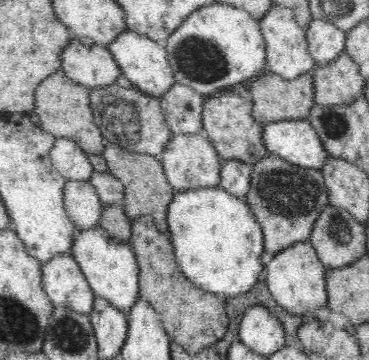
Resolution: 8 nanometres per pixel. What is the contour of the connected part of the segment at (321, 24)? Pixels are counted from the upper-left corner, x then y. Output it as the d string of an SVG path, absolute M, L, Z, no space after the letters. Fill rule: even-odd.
M312 19L305 30L308 50L316 62L329 62L345 51L345 32L331 22Z

